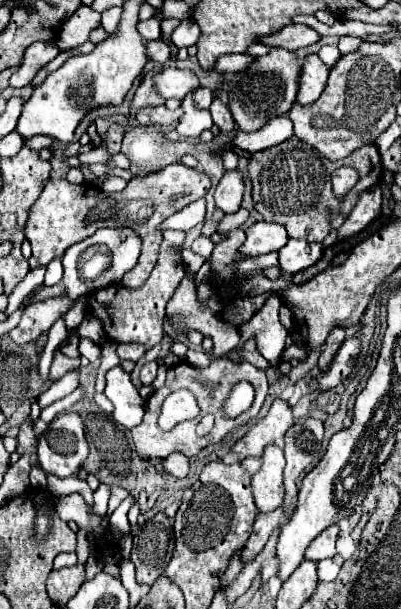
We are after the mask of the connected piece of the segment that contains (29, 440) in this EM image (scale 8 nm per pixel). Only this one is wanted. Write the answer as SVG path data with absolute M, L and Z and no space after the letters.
M27 419L19 425L19 433L17 433L17 451L19 453L27 453L33 449L33 439L35 439L35 431L33 431L33 421Z

